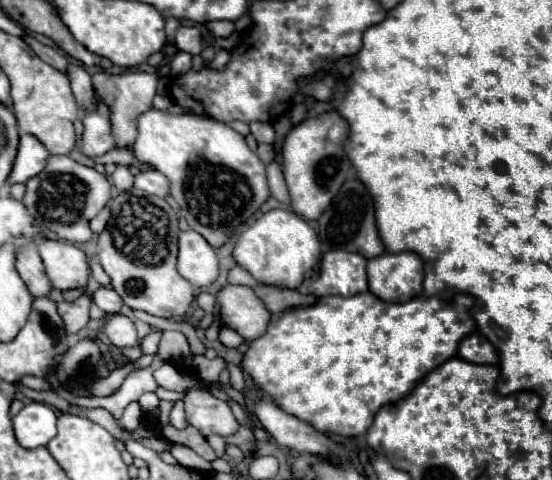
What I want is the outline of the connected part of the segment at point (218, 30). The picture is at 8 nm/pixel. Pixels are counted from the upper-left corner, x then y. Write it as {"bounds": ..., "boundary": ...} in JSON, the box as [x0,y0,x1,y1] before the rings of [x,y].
{"bounds":[207,20,235,38],"boundary":[[[219,20],[219,22],[207,22],[207,28],[217,38],[227,38],[227,36],[231,36],[235,32],[235,24],[233,22],[223,22],[223,20]]]}

